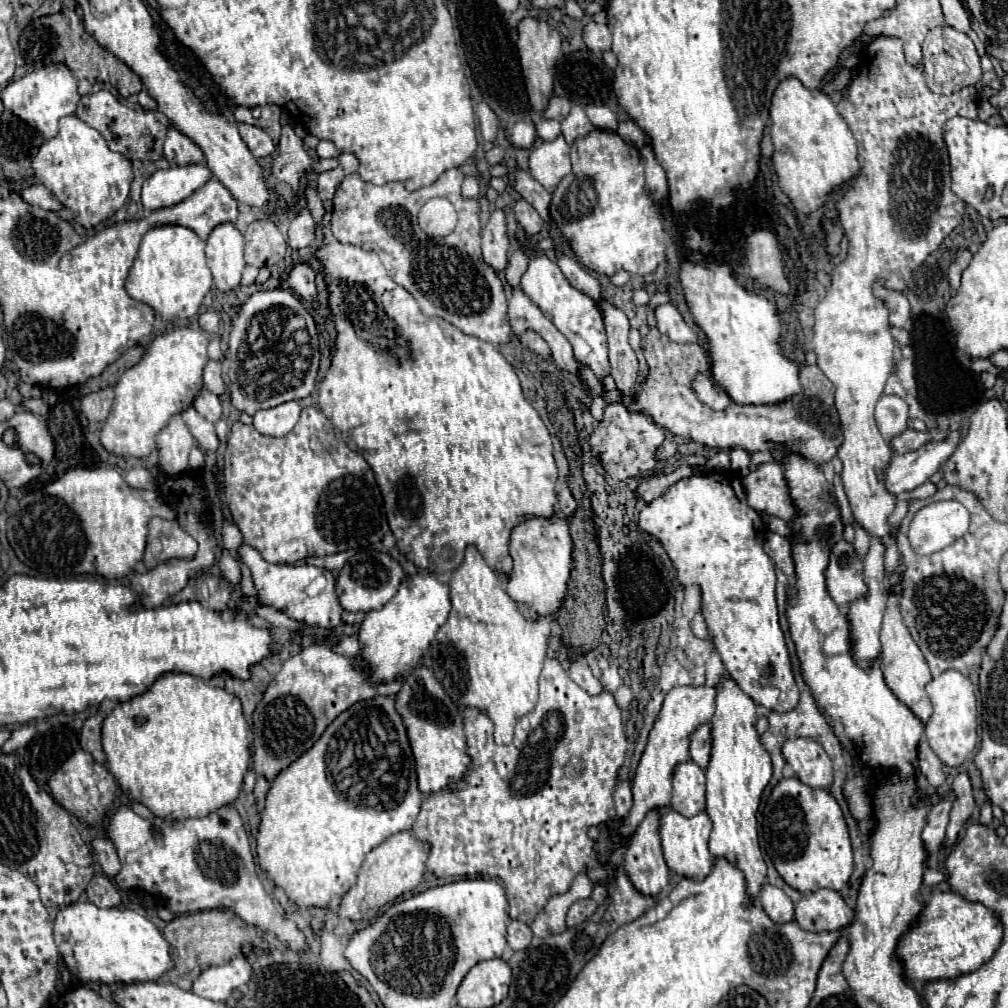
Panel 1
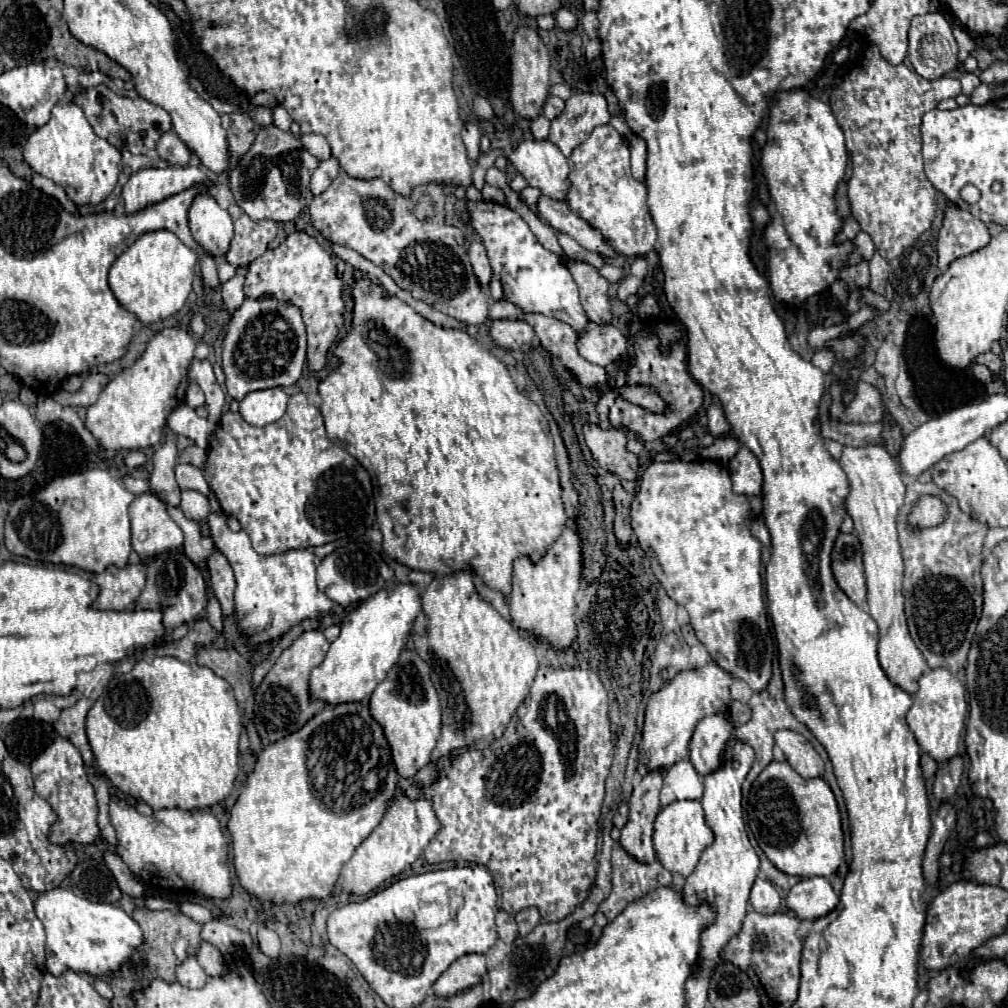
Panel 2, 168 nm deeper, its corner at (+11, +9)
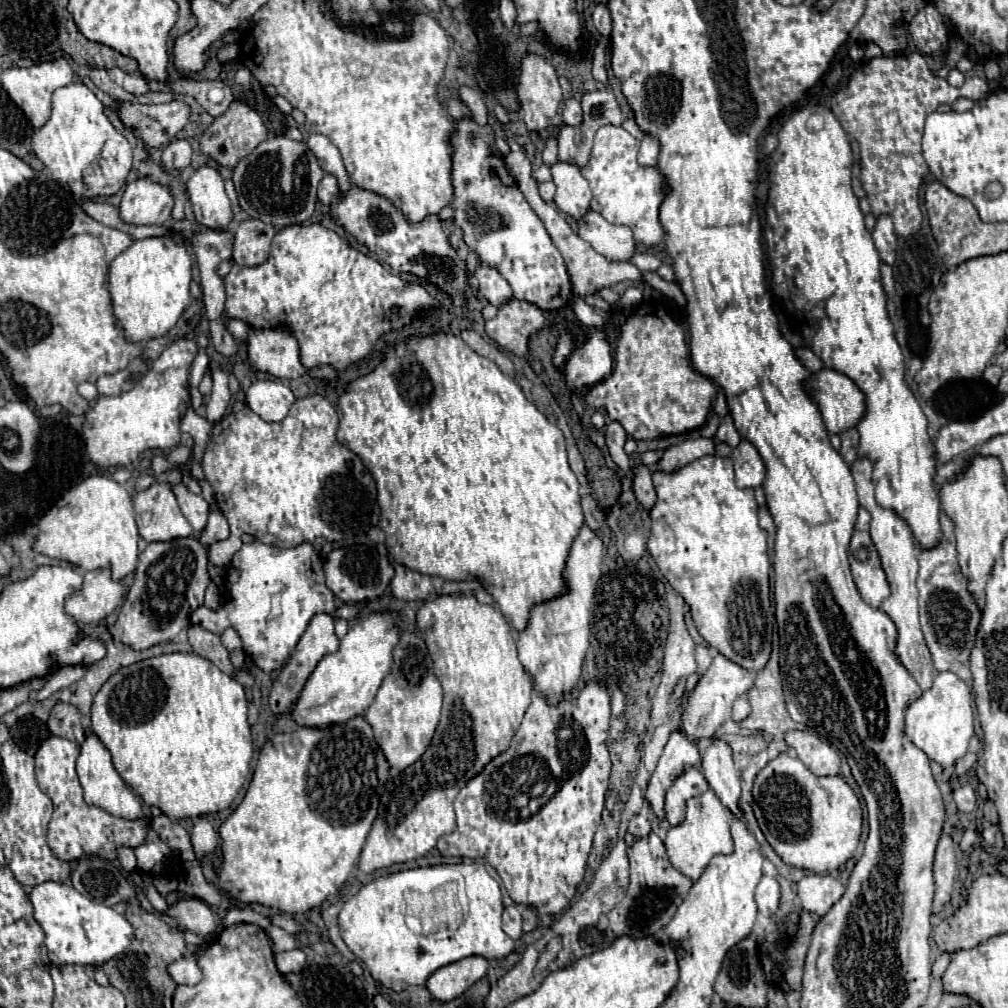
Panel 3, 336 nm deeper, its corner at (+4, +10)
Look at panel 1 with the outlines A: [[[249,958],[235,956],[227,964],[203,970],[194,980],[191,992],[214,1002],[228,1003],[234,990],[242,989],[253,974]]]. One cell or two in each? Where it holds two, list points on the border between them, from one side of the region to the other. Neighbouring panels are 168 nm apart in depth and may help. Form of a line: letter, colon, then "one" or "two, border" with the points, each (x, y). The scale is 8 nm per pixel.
A: one

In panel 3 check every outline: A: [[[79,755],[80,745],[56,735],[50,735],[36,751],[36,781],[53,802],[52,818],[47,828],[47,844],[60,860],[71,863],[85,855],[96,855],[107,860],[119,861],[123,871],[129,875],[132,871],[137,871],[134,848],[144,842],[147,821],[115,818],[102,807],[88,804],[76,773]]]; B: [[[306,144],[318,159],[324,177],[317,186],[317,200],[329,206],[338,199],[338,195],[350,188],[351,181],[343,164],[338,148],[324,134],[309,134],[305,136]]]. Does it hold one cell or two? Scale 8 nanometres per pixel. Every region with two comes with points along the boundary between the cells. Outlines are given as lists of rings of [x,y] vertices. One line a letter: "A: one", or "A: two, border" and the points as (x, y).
A: two, border (133, 849), (121, 844), (116, 849), (116, 859)
B: two, border (325, 173), (331, 173), (335, 177), (338, 188), (341, 191)

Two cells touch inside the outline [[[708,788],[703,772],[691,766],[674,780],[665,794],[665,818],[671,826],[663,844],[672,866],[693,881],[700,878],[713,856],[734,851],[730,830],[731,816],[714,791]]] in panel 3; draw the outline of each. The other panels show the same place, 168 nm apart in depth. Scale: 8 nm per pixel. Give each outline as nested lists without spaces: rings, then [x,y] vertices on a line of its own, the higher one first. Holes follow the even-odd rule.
[[[691,766],[682,772],[665,794],[665,818],[669,824],[680,824],[685,817],[686,802],[706,793],[708,788],[706,777],[698,768]]]
[[[707,790],[696,798],[690,798],[686,802],[685,817],[682,822],[671,825],[666,840],[663,841],[672,866],[691,880],[698,880],[713,856],[730,854],[734,851],[730,822],[731,816],[714,791]]]

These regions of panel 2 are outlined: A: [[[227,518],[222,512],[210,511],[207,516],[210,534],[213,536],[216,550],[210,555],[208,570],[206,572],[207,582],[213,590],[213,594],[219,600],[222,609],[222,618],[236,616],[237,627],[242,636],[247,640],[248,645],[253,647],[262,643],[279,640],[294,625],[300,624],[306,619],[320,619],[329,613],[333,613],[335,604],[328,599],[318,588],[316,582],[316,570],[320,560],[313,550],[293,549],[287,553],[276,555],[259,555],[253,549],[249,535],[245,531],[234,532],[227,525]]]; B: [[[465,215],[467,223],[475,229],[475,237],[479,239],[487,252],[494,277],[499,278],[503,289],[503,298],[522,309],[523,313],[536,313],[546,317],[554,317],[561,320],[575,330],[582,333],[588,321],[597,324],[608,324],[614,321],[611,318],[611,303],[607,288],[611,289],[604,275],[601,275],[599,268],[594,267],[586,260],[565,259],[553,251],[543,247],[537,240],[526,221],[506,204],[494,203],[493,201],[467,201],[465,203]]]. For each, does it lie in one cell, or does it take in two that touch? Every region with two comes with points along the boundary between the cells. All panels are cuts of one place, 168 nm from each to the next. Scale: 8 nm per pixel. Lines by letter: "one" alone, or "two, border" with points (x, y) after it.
A: two, border (216, 550), (224, 556), (234, 576), (234, 614)
B: two, border (566, 259), (566, 267), (577, 288), (579, 302), (588, 320)

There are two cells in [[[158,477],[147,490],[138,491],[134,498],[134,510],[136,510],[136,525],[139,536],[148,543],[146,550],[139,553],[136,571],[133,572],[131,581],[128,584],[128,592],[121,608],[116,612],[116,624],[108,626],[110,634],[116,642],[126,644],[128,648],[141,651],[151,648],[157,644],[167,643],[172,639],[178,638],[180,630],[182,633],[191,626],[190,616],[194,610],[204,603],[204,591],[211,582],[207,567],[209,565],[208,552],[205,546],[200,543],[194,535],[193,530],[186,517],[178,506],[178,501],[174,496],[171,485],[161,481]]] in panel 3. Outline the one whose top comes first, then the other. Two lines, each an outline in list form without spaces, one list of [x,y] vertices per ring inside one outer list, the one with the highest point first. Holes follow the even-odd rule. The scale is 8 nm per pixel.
[[[158,477],[147,490],[134,498],[139,536],[150,542],[169,542],[193,535],[193,530],[178,506],[171,485]]]
[[[193,534],[169,542],[150,542],[146,550],[139,553],[136,571],[128,584],[128,592],[121,608],[116,612],[116,624],[108,626],[116,642],[141,651],[157,644],[178,638],[191,626],[190,616],[204,603],[204,591],[211,582],[207,567],[208,552]]]

